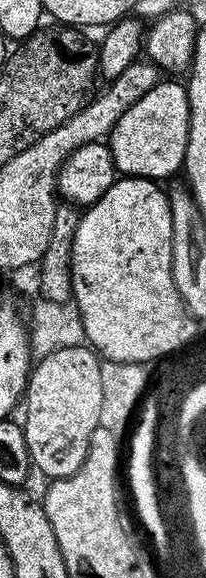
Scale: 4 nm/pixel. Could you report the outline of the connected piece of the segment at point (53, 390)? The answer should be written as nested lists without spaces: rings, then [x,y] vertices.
[[[77,345],[47,352],[33,366],[28,376],[28,386],[22,396],[22,426],[26,437],[26,449],[32,458],[33,468],[48,475],[49,480],[70,477],[86,461],[90,437],[93,436],[94,429],[100,426],[100,414],[104,408],[100,365],[101,360],[91,346]]]

